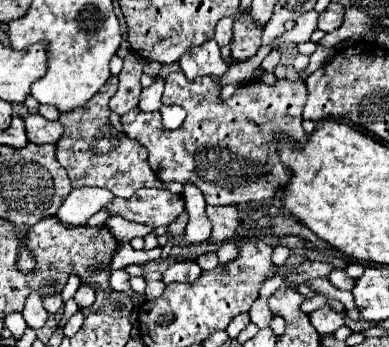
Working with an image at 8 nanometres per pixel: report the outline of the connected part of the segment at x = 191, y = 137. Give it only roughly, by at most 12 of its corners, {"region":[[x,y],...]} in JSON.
{"region":[[165,79],[158,110],[122,116],[160,182],[206,202],[282,196],[272,140],[298,146],[306,84]]}

